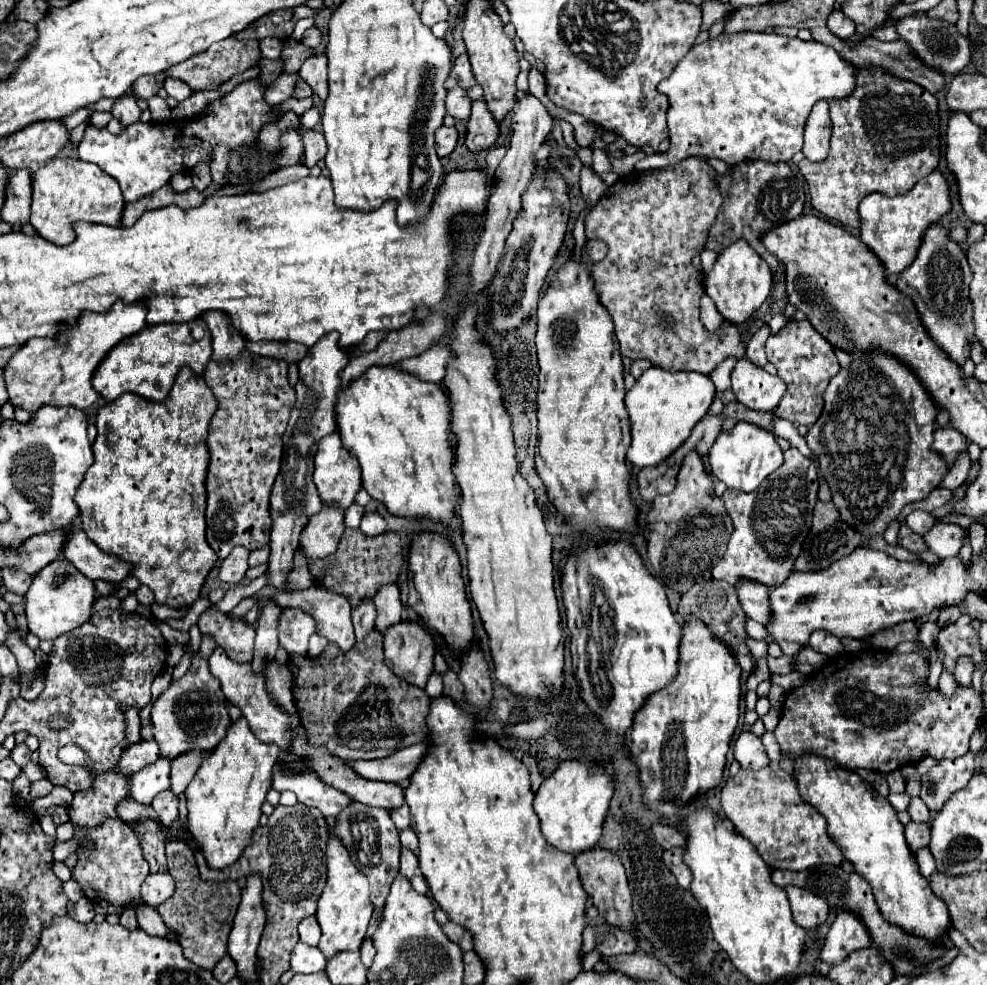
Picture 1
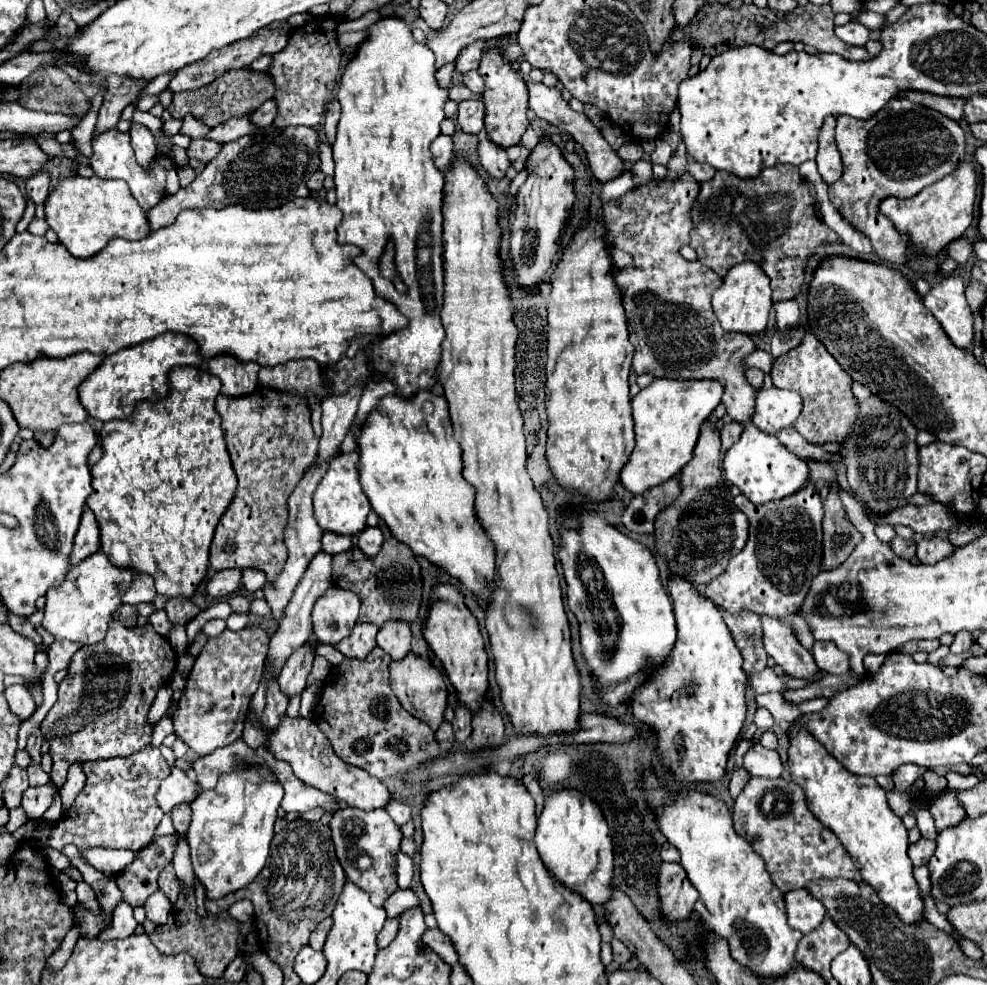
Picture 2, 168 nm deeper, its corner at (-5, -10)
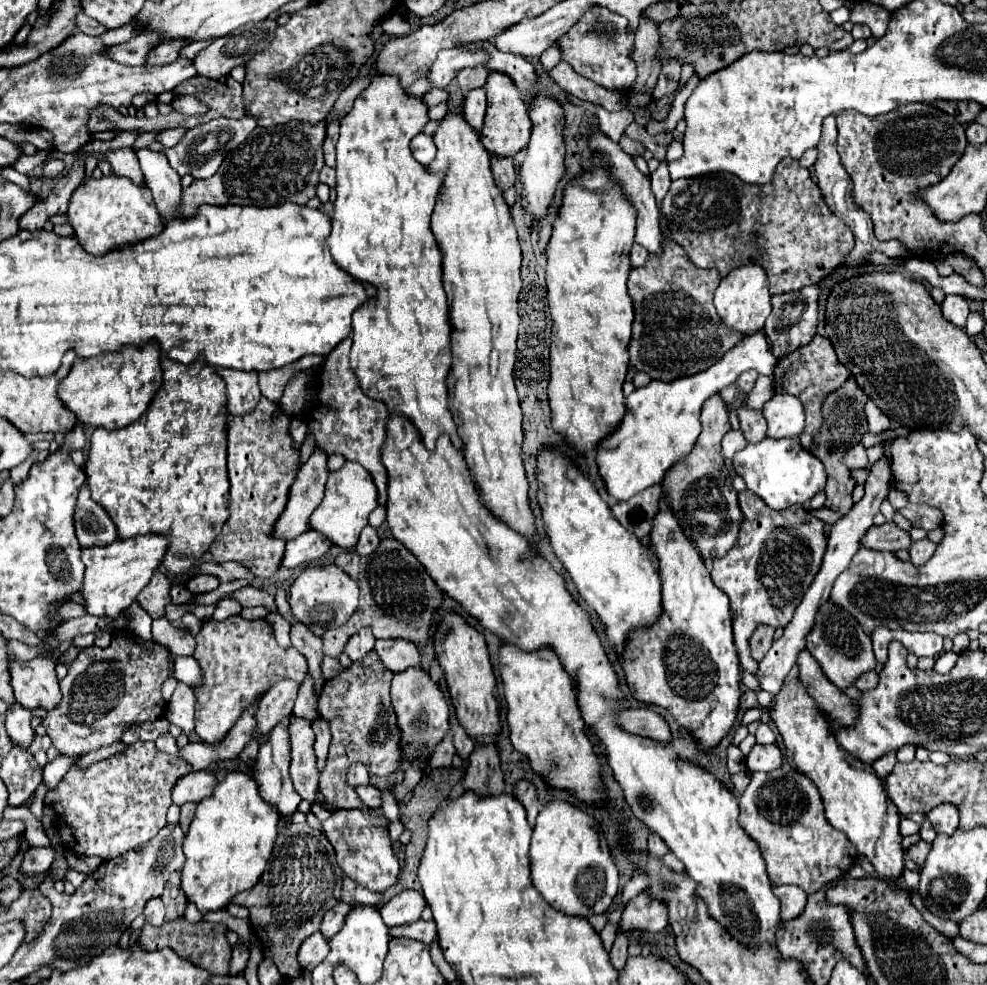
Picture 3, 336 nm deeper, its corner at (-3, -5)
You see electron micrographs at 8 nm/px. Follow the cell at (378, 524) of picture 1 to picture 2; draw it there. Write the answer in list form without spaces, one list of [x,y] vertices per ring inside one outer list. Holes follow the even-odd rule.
[[[366,527],[360,535],[358,535],[358,547],[366,553],[366,555],[376,555],[382,547],[384,535],[380,531],[380,527]]]

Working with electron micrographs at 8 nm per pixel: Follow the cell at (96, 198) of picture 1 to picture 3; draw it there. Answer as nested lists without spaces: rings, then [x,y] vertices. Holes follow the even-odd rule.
[[[104,176],[100,180],[92,178],[82,184],[72,194],[66,216],[84,250],[96,256],[158,236],[164,230],[164,222],[156,210],[150,188],[138,186],[124,176]]]

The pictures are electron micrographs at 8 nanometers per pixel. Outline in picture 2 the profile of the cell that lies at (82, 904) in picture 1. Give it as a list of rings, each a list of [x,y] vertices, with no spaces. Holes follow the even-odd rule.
[[[74,925],[74,927],[66,933],[66,937],[64,937],[60,949],[54,951],[52,957],[48,959],[48,967],[52,967],[52,969],[60,969],[60,967],[64,967],[64,963],[66,963],[68,957],[72,955],[72,949],[74,949],[74,945],[76,945],[78,935],[80,935],[80,927]]]

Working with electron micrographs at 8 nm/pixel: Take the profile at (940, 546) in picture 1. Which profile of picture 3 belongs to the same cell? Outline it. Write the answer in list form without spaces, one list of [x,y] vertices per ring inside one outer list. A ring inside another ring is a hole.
[[[928,538],[912,542],[912,546],[908,550],[910,552],[910,562],[914,562],[914,566],[922,566],[922,564],[926,564],[932,558],[934,550],[936,550],[936,544],[930,542]]]

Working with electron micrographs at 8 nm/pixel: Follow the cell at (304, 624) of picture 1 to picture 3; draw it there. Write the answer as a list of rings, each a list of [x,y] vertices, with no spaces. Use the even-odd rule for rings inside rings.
[[[278,682],[274,690],[268,690],[260,698],[258,710],[254,714],[256,728],[252,734],[256,742],[262,742],[262,738],[268,736],[276,724],[280,724],[284,718],[292,714],[296,694],[298,694],[298,686],[294,686],[294,682]]]

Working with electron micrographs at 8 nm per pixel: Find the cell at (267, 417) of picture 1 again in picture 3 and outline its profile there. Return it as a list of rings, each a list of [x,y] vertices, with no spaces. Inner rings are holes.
[[[262,398],[252,414],[242,418],[228,418],[228,476],[230,476],[230,494],[228,494],[228,510],[230,518],[222,526],[222,532],[210,546],[210,554],[214,562],[240,562],[248,568],[256,578],[272,578],[282,562],[286,542],[272,538],[272,526],[282,514],[288,502],[288,490],[298,474],[298,450],[292,448],[292,440],[288,434],[290,418],[282,412],[282,408],[274,402]]]

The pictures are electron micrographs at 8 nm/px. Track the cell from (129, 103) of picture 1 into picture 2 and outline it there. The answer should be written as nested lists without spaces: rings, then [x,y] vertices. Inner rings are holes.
[[[132,123],[130,139],[132,139],[132,149],[136,153],[136,161],[142,167],[148,167],[156,157],[156,143],[154,143],[150,129],[140,123]]]

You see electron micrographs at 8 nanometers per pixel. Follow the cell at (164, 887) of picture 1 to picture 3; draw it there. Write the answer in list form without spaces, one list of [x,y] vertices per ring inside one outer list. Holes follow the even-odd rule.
[[[152,898],[146,908],[144,908],[146,922],[152,926],[162,926],[164,924],[164,904],[160,898]]]

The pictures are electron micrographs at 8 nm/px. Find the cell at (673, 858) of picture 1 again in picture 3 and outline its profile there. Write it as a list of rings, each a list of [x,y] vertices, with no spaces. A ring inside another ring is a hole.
[[[644,892],[632,898],[622,914],[622,920],[618,928],[622,932],[630,930],[646,930],[646,932],[662,932],[668,926],[668,914],[666,906],[662,906],[658,900],[646,896]]]

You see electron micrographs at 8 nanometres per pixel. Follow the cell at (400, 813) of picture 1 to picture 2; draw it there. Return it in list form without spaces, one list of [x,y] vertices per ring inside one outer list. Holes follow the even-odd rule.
[[[390,801],[390,805],[386,807],[386,811],[388,811],[388,815],[394,819],[394,823],[398,827],[402,827],[404,823],[410,821],[410,807],[404,805],[404,803],[400,803],[400,801]]]

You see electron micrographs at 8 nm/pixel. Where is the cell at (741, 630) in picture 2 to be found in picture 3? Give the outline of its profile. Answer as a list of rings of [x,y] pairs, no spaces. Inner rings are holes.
[[[758,626],[758,630],[754,632],[752,640],[750,640],[750,648],[752,648],[752,658],[756,662],[760,662],[764,658],[764,654],[768,652],[768,648],[774,642],[774,628],[772,626]]]

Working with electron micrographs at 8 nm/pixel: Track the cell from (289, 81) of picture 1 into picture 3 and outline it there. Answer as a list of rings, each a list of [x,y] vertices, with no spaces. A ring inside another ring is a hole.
[[[214,118],[202,126],[196,126],[196,128],[190,128],[184,138],[174,146],[174,148],[168,148],[164,154],[168,156],[168,162],[170,166],[180,174],[180,176],[186,176],[190,174],[194,180],[202,180],[202,178],[210,178],[212,174],[218,172],[222,160],[226,158],[228,152],[232,152],[234,148],[238,148],[246,138],[248,134],[256,128],[256,122],[254,118],[240,118],[240,120],[230,120],[230,118]]]

